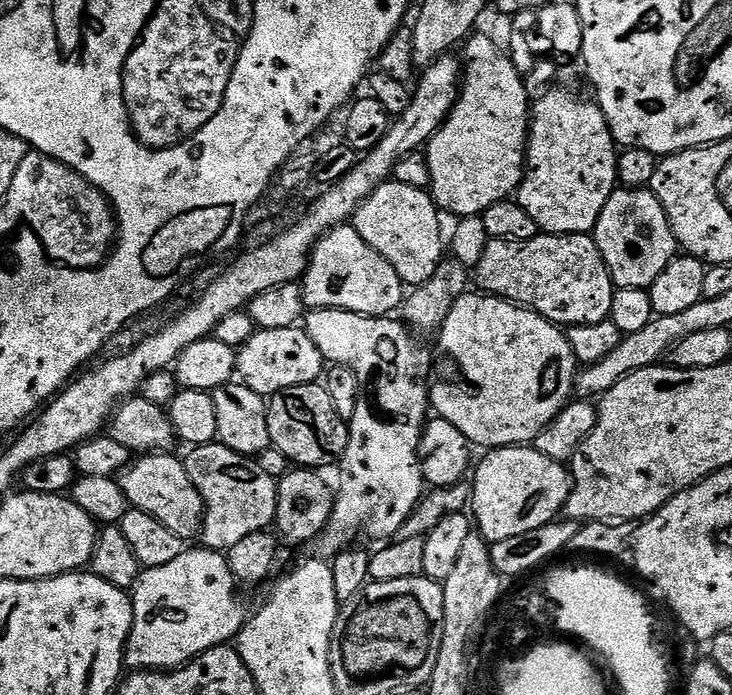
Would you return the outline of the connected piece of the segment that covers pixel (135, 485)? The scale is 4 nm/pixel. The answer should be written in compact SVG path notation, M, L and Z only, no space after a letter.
M172 454L141 455L124 469L119 482L131 507L158 518L166 530L178 534L185 542L199 537L200 529L204 527L204 503L194 482L190 482L183 459L175 460Z

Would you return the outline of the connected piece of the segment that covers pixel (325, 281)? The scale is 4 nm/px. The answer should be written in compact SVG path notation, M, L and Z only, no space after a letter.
M352 226L334 228L320 237L303 272L302 291L305 305L312 310L337 308L385 318L391 317L406 297L406 285L398 278L394 266L379 256Z

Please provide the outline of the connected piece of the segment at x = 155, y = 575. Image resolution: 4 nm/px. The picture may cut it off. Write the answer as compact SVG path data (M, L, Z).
M192 547L178 554L174 562L166 562L166 566L145 568L136 577L136 583L130 589L132 629L128 635L128 644L124 647L124 662L129 669L182 668L206 650L227 645L240 635L246 616L245 613L240 613L240 604L236 601L238 581L232 577L227 559L221 553L212 551L211 548Z

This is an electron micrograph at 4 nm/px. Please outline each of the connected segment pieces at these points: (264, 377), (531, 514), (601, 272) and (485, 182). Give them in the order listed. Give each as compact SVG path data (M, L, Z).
M300 326L282 330L261 328L253 331L250 339L236 353L236 376L239 383L265 398L271 398L275 392L281 392L290 386L315 384L325 372L324 356Z
M532 446L497 448L485 456L488 457L477 468L475 465L470 480L474 493L470 512L475 527L489 545L538 530L538 526L551 524L563 513L570 491L570 472L565 465L538 454Z
M538 234L533 240L489 239L474 269L474 284L481 293L530 308L557 326L601 324L612 314L614 285L595 239L588 234Z
M473 35L463 45L462 87L452 113L426 145L430 166L430 195L441 213L453 212L456 218L480 216L499 200L507 200L520 187L524 178L524 162L530 127L530 99L524 93L522 73L488 36Z

